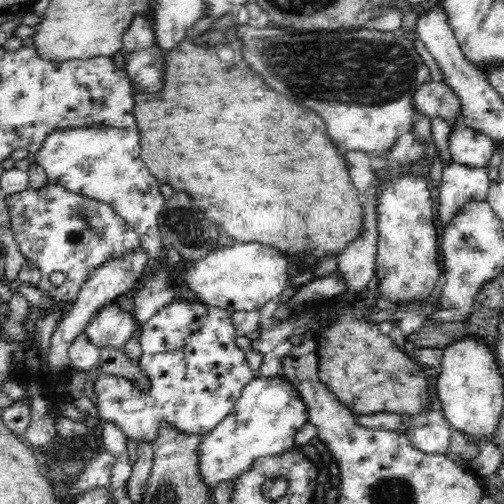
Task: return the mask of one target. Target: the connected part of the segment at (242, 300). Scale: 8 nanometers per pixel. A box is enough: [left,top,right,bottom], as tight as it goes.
[182,243,288,312]

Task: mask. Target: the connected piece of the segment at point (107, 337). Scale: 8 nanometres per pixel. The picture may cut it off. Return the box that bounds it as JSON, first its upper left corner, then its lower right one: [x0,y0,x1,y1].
[86,304,141,348]

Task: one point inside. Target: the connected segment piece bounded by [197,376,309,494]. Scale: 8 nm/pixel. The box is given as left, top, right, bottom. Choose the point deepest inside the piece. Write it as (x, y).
(270, 412)

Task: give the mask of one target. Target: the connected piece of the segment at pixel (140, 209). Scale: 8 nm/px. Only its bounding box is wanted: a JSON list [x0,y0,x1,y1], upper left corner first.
[35,126,166,274]

